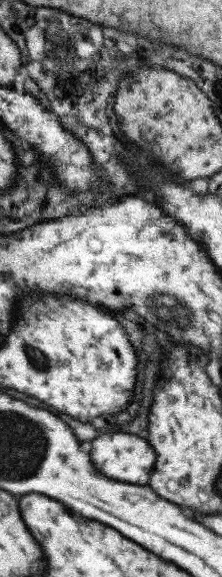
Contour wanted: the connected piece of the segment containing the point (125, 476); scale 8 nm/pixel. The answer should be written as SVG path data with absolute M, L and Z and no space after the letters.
M103 433L92 441L90 447L90 459L96 470L114 481L146 486L149 482L152 467L154 467L155 455L147 441L140 437L126 435L124 433Z

